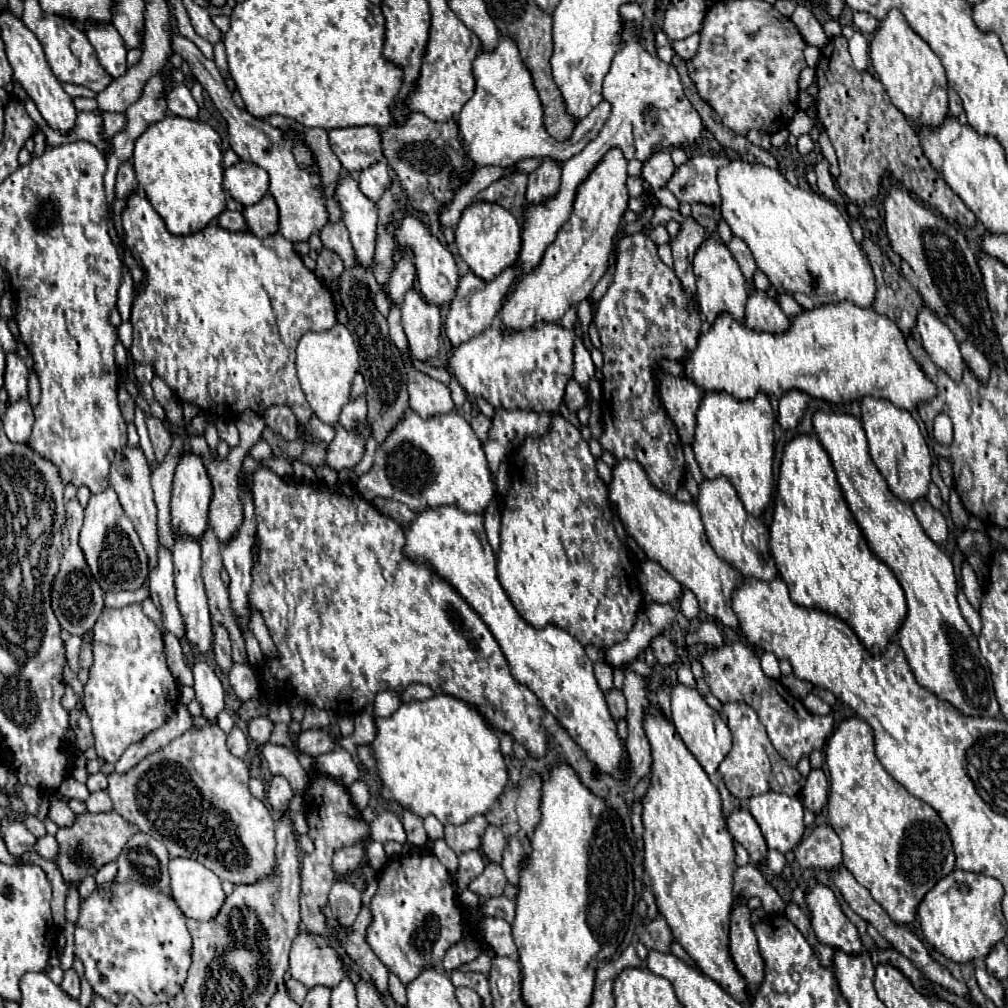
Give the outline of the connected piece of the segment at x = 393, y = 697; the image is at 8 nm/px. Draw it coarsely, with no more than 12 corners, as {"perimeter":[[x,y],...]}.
{"perimeter":[[395,690],[379,692],[375,698],[375,714],[391,716],[401,704]]}

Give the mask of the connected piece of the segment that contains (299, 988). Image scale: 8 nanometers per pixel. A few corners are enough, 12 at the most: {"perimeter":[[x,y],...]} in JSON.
{"perimeter":[[293,978],[287,980],[287,994],[301,1004],[307,988]]}

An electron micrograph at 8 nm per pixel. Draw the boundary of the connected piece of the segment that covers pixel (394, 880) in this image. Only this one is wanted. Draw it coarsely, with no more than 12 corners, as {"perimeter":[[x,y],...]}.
{"perimeter":[[435,854],[391,858],[367,944],[405,986],[463,938]]}

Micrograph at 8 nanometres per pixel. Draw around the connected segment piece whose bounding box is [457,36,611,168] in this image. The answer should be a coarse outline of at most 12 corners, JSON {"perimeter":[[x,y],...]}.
{"perimeter":[[515,42],[475,58],[457,136],[475,168],[565,162],[599,134],[603,100],[551,140]]}

